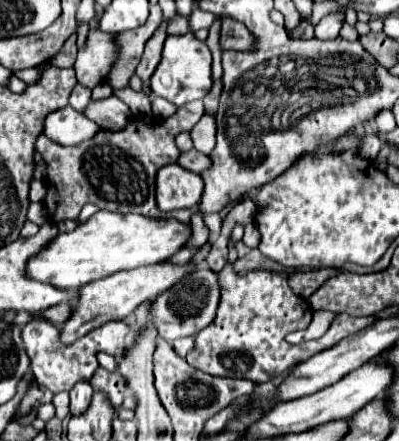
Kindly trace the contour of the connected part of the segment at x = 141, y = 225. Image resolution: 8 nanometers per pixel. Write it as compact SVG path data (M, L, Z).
M98 210L84 224L78 224L76 230L58 234L54 240L48 242L48 246L42 252L38 252L38 256L32 256L26 264L26 276L30 276L30 280L54 284L56 288L78 290L82 284L112 276L114 272L120 272L120 270L132 270L138 266L164 262L166 258L176 254L180 248L184 248L188 238L190 238L190 226L186 226L174 218L172 220L156 220L156 218L146 218L140 214L118 214L118 212Z

